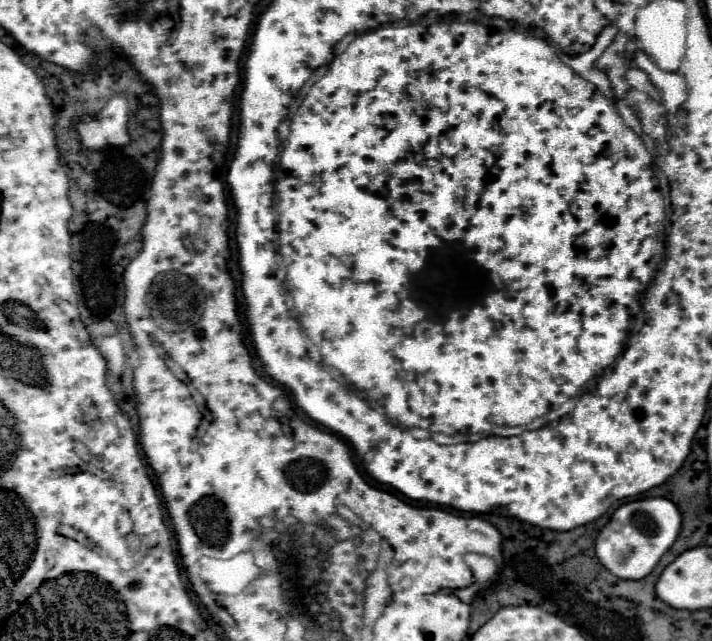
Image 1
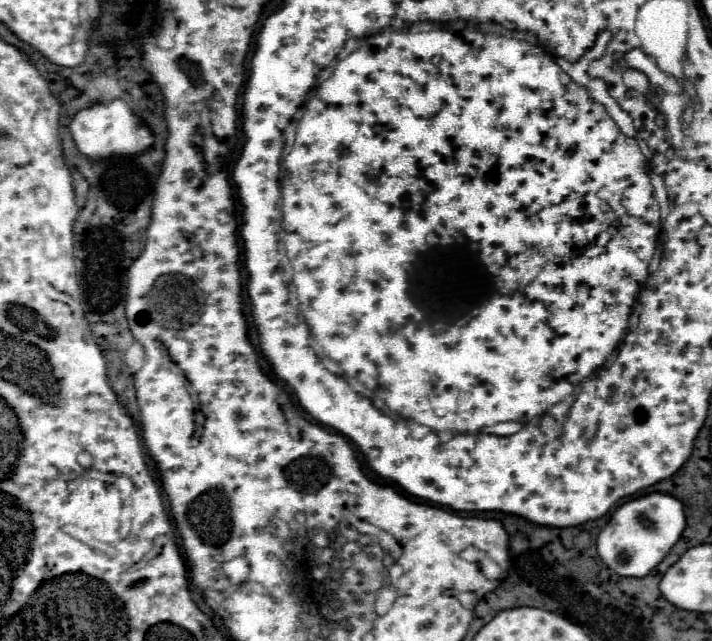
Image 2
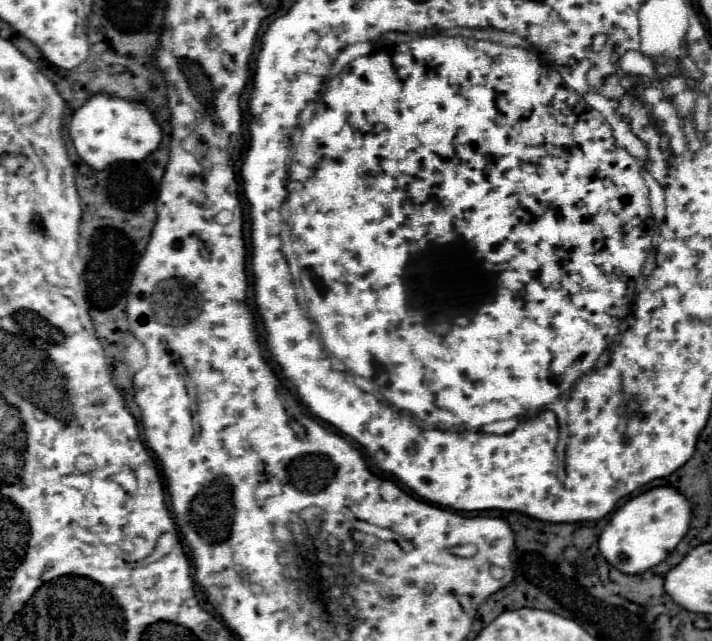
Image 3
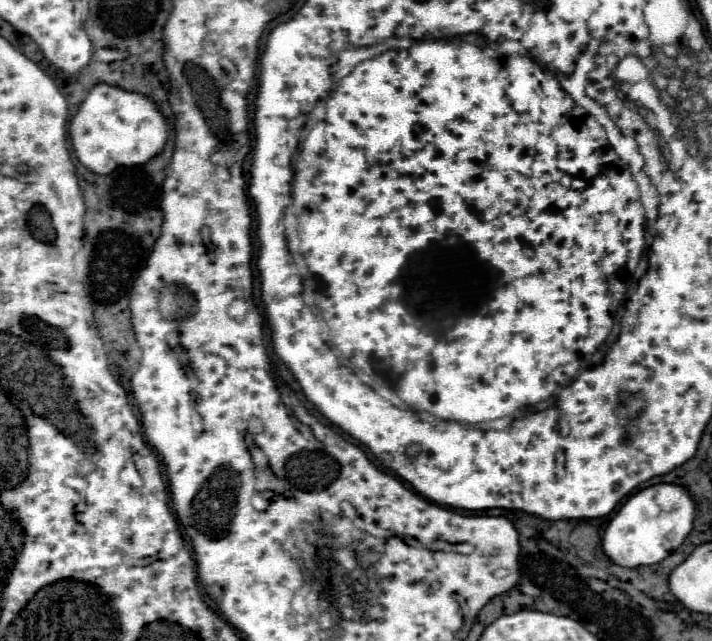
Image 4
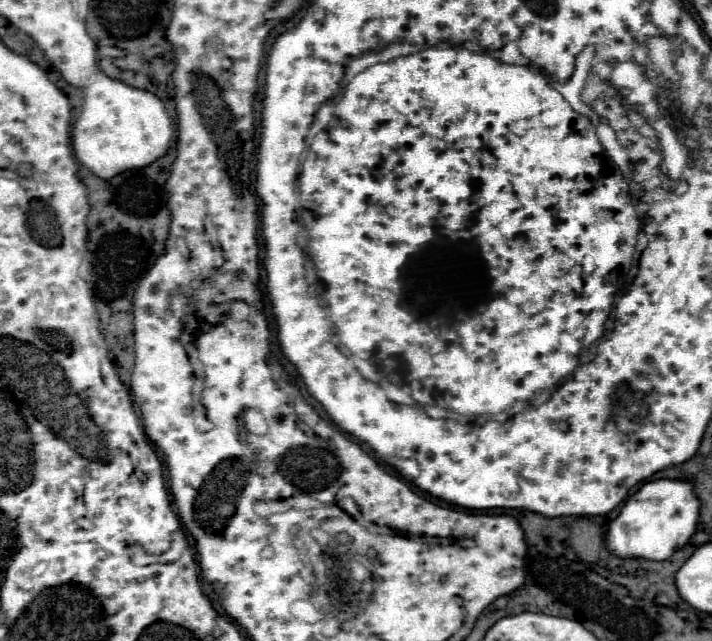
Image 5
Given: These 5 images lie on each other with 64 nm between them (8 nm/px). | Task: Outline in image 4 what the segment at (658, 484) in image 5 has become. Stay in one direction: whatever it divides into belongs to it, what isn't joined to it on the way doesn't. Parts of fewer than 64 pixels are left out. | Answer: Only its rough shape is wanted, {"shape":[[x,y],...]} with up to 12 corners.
{"shape":[[682,486],[630,496],[602,536],[618,566],[662,562],[692,530]]}

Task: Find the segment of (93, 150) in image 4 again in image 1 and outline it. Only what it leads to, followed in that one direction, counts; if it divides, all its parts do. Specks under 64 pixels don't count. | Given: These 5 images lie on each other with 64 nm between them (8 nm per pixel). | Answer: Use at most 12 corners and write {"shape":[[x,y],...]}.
{"shape":[[112,96],[100,118],[76,124],[82,146],[126,146],[128,100]]}

